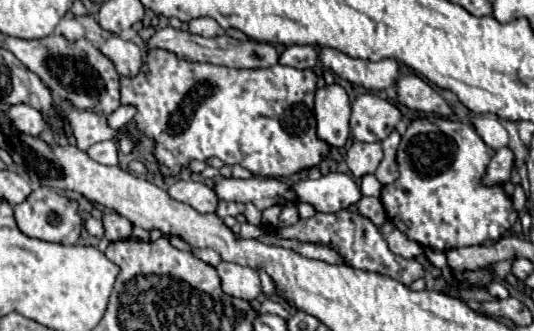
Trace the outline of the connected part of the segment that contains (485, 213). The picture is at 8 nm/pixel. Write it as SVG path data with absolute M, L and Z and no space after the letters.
M414 119L414 121L408 125L406 133L402 135L402 141L400 141L400 147L398 147L397 151L397 165L398 171L400 171L400 177L398 177L392 185L386 185L386 187L382 189L382 201L384 201L384 209L386 209L386 213L388 213L388 219L390 219L398 229L402 229L410 239L418 241L418 243L424 245L424 247L432 247L434 251L442 251L442 253L448 251L448 249L452 249L452 247L482 245L482 243L486 243L486 241L498 241L498 239L514 225L514 221L518 219L518 213L516 213L516 209L514 209L514 205L512 205L512 199L506 195L504 187L500 187L500 185L492 185L492 187L482 185L482 175L486 173L486 167L488 167L492 155L494 155L494 149L488 147L488 145L482 141L482 137L476 133L476 129L474 129L472 125L464 125L464 123L460 123L460 121L450 121L450 119Z

